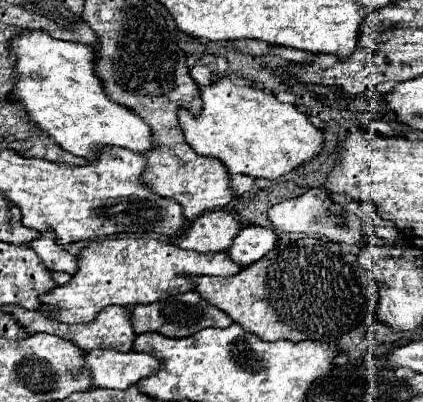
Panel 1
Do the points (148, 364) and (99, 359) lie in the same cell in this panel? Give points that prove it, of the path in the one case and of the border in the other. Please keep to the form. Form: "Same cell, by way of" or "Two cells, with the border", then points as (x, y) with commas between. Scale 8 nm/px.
Same cell, by way of (124, 359)

